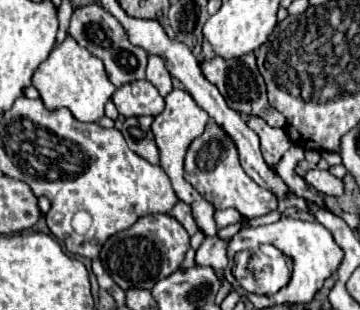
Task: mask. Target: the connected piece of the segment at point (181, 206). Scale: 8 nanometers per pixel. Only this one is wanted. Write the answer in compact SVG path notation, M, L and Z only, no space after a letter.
M178 202L178 204L170 210L170 216L174 216L174 218L186 228L186 232L188 232L190 236L200 230L198 224L196 224L196 220L194 220L194 216L192 216L192 208L190 208L188 204L184 204L184 202Z

